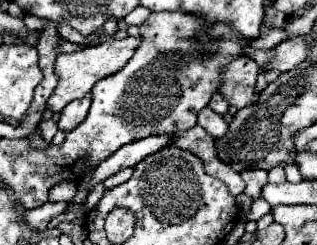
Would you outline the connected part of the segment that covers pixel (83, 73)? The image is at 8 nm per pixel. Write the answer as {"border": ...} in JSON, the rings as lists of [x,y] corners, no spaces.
{"border":[[[109,36],[105,42],[97,44],[97,46],[89,46],[81,52],[71,52],[71,54],[59,54],[57,58],[57,74],[59,74],[59,84],[57,88],[53,90],[47,106],[53,110],[53,112],[61,112],[69,102],[77,100],[77,98],[83,98],[91,92],[93,84],[105,76],[111,76],[115,72],[119,72],[133,56],[135,48],[141,44],[141,36],[127,36],[127,38],[113,38]]]}

